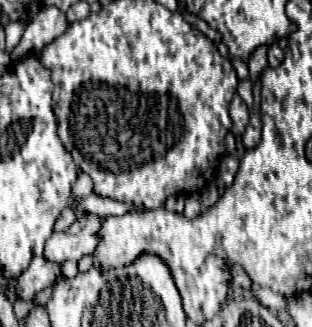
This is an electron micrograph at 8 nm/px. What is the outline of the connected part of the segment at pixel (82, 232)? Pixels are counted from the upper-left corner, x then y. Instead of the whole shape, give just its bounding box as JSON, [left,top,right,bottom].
[44,214,102,262]

